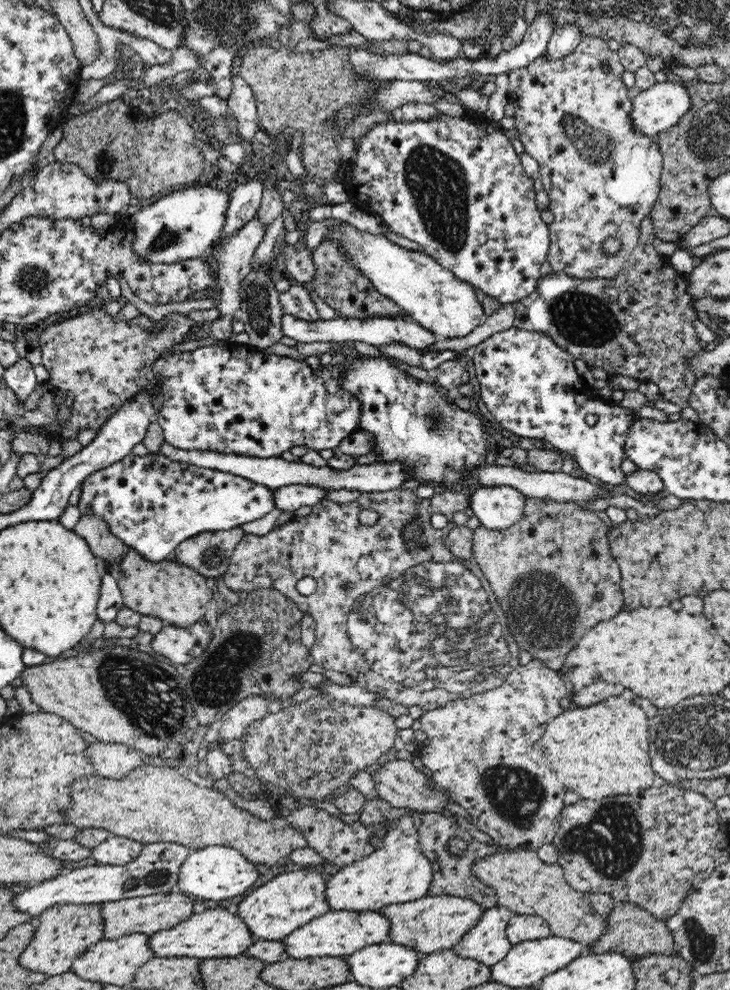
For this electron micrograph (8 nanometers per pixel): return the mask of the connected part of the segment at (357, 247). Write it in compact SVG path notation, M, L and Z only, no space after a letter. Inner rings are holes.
M344 225L340 230L330 228L329 238L337 240L349 254L351 263L368 277L374 289L391 298L405 310L410 319L431 330L438 337L462 338L486 320L483 304L478 301L472 285L459 280L450 269L444 268L426 253L406 249L384 235L373 235Z

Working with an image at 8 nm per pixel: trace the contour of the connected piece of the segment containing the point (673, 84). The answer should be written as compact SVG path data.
M671 78L640 91L632 99L632 127L643 136L656 139L661 132L677 125L678 119L690 108L690 97L685 87Z

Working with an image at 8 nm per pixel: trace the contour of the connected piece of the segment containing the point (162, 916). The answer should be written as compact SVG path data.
M162 892L102 903L100 906L105 932L102 939L116 940L131 934L151 935L166 928L172 928L174 924L186 920L192 914L193 900L186 893Z

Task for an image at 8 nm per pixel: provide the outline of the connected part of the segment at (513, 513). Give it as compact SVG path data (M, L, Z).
M506 485L478 486L470 497L470 514L477 516L480 524L488 530L505 529L516 524L525 512L525 498L518 489Z

